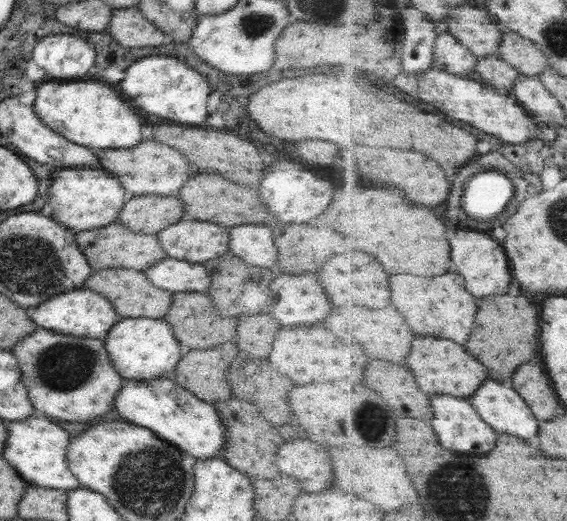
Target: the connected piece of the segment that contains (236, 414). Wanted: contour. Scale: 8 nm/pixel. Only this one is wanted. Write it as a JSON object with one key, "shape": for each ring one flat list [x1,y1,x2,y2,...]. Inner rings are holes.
{"shape":[[224,400,224,402,214,402,212,406,216,408,216,414,220,416,220,422,226,428,226,442,224,442,224,448,220,448,220,452,218,452,224,458,224,462,230,468,244,472,252,480,274,478,276,476,276,466,272,464,274,452,280,444,284,444,282,438,278,436,278,432,268,422,264,422,264,418,248,402]]}

